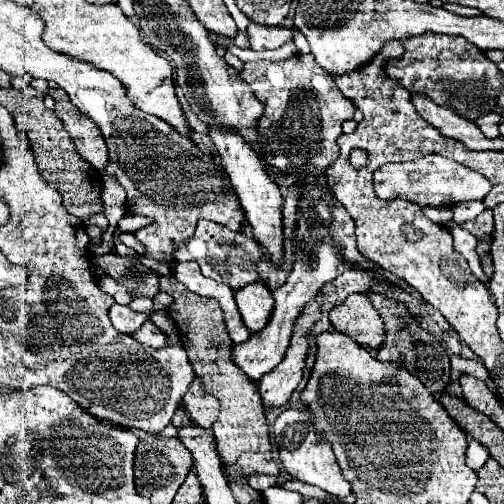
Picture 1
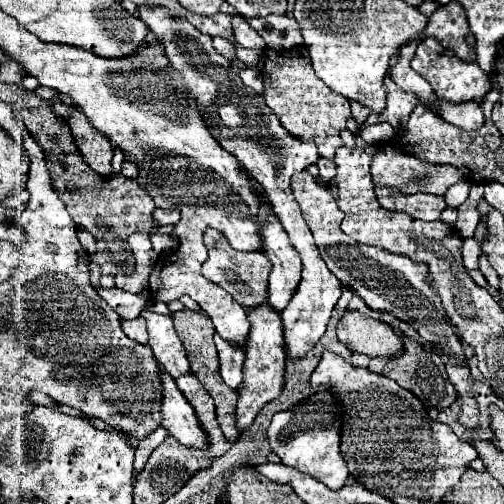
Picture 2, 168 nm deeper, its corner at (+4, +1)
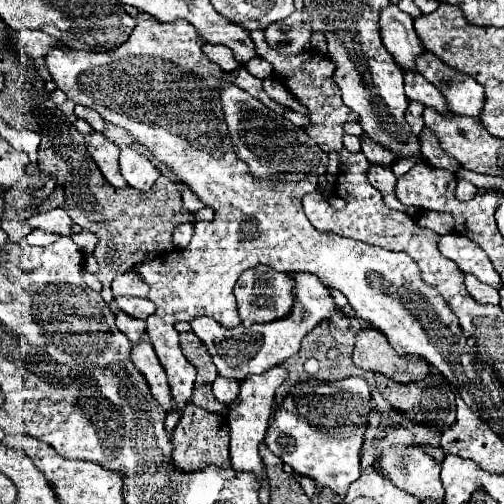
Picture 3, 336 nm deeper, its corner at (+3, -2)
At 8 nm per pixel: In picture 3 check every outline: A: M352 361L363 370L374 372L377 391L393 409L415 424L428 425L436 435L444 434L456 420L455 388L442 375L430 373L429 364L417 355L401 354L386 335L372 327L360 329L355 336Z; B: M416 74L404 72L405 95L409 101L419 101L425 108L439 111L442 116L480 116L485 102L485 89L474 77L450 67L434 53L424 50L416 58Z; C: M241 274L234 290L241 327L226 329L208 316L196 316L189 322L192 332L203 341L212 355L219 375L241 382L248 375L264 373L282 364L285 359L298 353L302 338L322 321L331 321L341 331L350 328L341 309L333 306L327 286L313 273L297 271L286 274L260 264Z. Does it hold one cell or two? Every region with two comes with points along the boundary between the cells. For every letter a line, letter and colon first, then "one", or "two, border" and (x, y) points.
A: two, border (374, 372), (382, 372), (398, 382), (419, 379), (429, 373)
B: two, border (417, 73), (423, 76), (442, 95), (447, 103), (447, 109), (453, 115)
C: two, border (291, 274), (292, 303), (288, 312), (267, 322), (253, 322), (249, 326), (241, 327)

